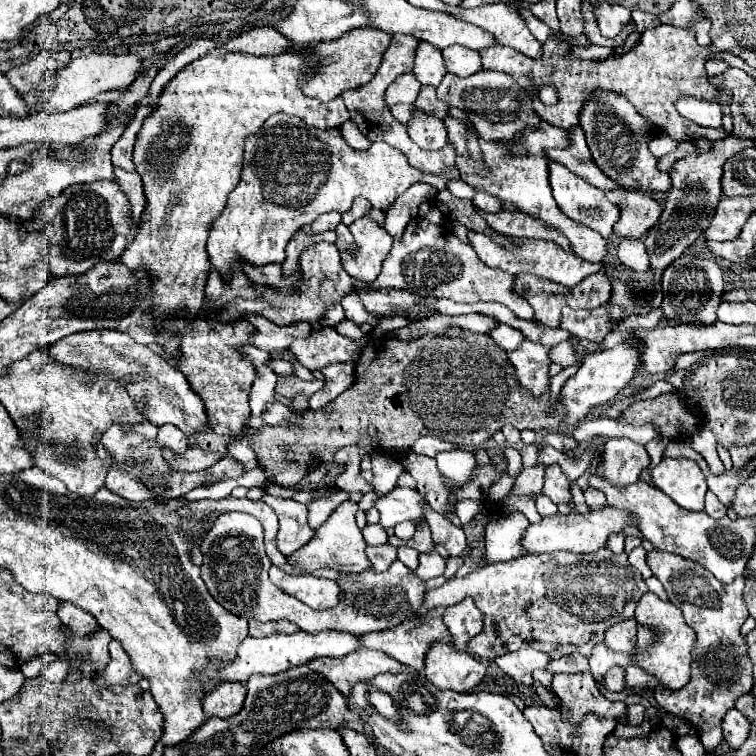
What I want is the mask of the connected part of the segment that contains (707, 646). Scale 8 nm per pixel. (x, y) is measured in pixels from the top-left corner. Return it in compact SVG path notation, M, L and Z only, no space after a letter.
M661 550L647 552L647 564L653 570L653 576L657 576L665 586L669 600L673 604L679 604L687 624L691 624L697 634L689 684L685 684L685 688L681 690L671 690L667 686L655 688L655 700L665 712L691 722L691 726L699 732L703 746L711 750L723 740L721 722L725 712L733 708L737 698L749 694L753 686L751 660L747 654L745 638L741 636L741 626L749 616L743 602L745 580L743 576L739 576L733 584L721 584L697 562Z

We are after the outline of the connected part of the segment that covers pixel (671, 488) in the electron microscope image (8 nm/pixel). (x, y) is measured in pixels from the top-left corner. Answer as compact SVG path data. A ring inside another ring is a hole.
M663 458L653 468L653 484L685 510L703 510L705 476L695 460Z

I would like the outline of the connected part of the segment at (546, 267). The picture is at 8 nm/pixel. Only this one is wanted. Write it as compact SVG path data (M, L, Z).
M469 230L467 232L467 238L471 242L471 246L475 248L475 252L479 254L479 258L491 266L491 268L501 268L505 272L511 272L511 274L535 274L535 276L541 276L541 278L547 278L551 282L557 282L557 284L563 284L563 286L575 286L579 284L583 278L587 278L589 274L595 274L595 272L601 272L603 270L603 264L597 262L585 262L585 260L579 260L575 258L573 254L565 252L561 246L557 246L555 242L549 242L549 240L531 240L531 238L509 238L513 240L513 248L507 250L505 246L497 244L493 238L481 234L481 232L475 232L475 230Z

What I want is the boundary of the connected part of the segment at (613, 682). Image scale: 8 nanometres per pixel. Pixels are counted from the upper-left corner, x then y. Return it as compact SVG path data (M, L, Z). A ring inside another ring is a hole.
M613 666L607 674L605 674L605 680L603 680L605 688L609 692L621 692L625 688L625 668L621 666Z

